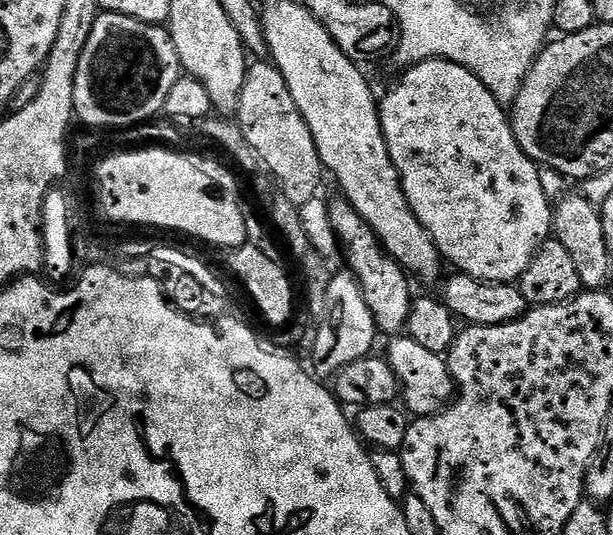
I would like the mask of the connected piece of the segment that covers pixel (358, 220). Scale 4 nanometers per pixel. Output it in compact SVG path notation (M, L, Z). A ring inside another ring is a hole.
M337 198L329 204L331 226L335 230L343 253L343 260L348 271L357 277L363 290L363 298L367 298L367 306L371 306L371 314L375 318L378 329L382 333L401 334L406 331L409 322L409 311L415 299L414 293L409 293L410 277L400 264L393 261L388 252L382 249L377 236L363 222L363 218L344 198Z

